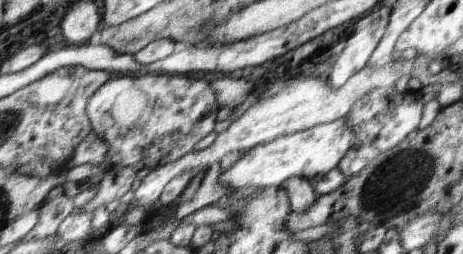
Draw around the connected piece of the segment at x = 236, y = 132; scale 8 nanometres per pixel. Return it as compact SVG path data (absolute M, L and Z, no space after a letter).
M413 58L409 60L392 59L385 66L381 66L381 69L365 66L337 90L328 86L328 80L311 77L292 78L290 83L283 83L283 86L279 86L271 95L267 95L256 105L248 108L240 118L237 118L227 129L219 133L207 148L187 153L175 162L169 162L150 171L136 188L132 199L133 204L143 206L151 215L157 209L156 205L164 186L181 172L186 170L190 170L192 173L197 172L201 168L211 166L214 162L220 162L226 154L235 150L249 149L261 143L271 142L274 138L345 117L353 103L356 103L356 100L359 100L363 94L367 94L377 87L393 86L404 76L411 78L414 63Z

